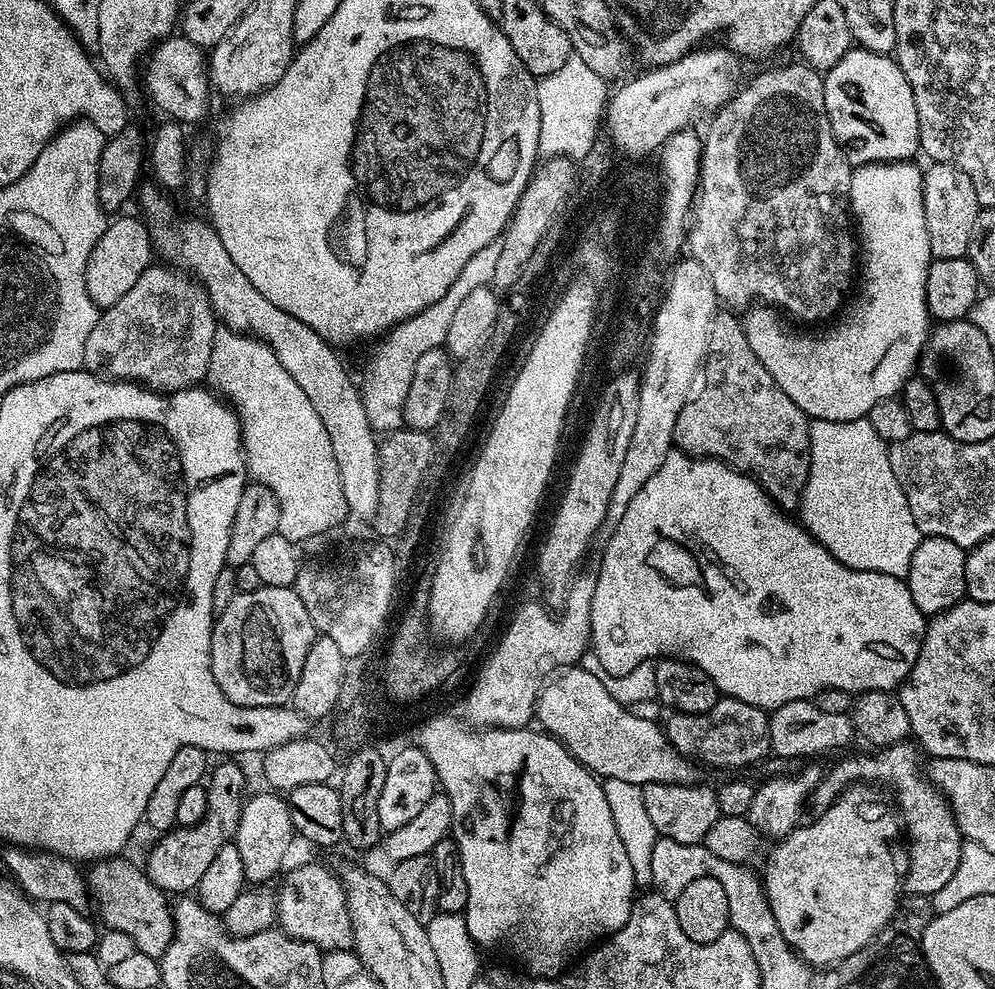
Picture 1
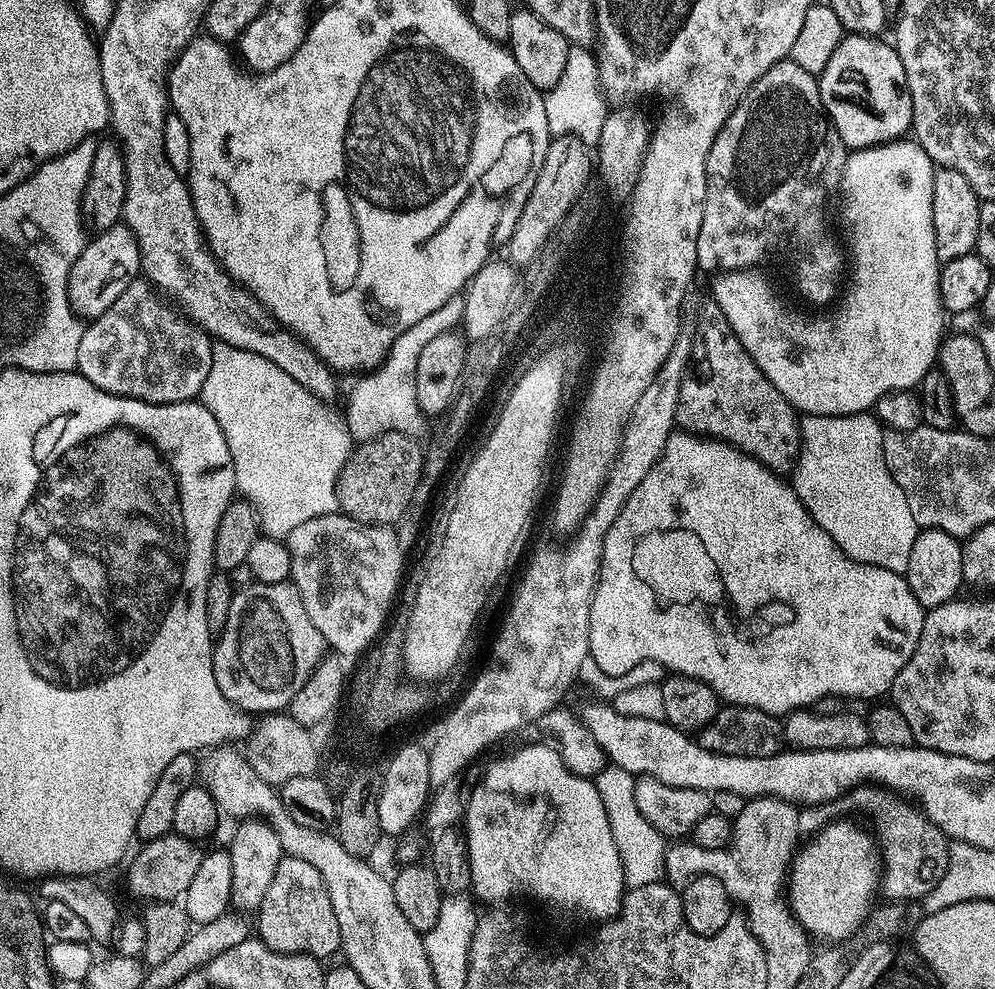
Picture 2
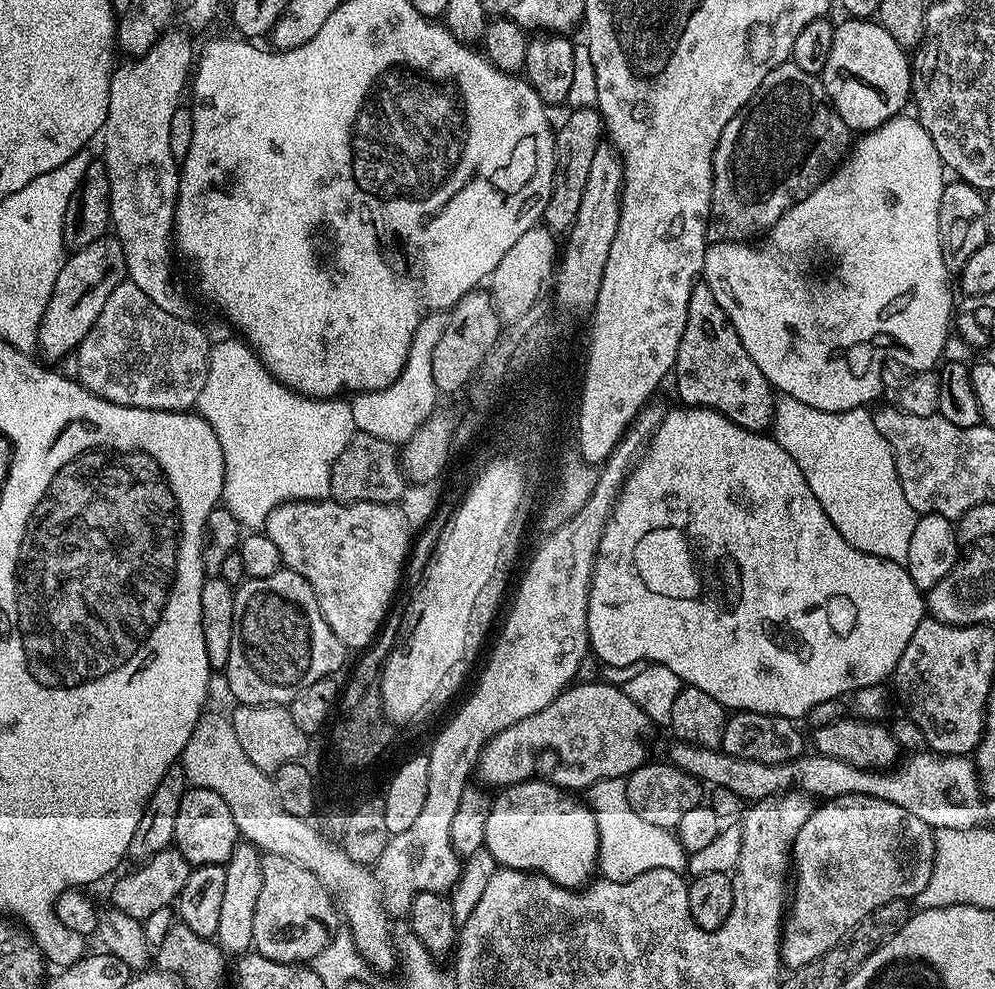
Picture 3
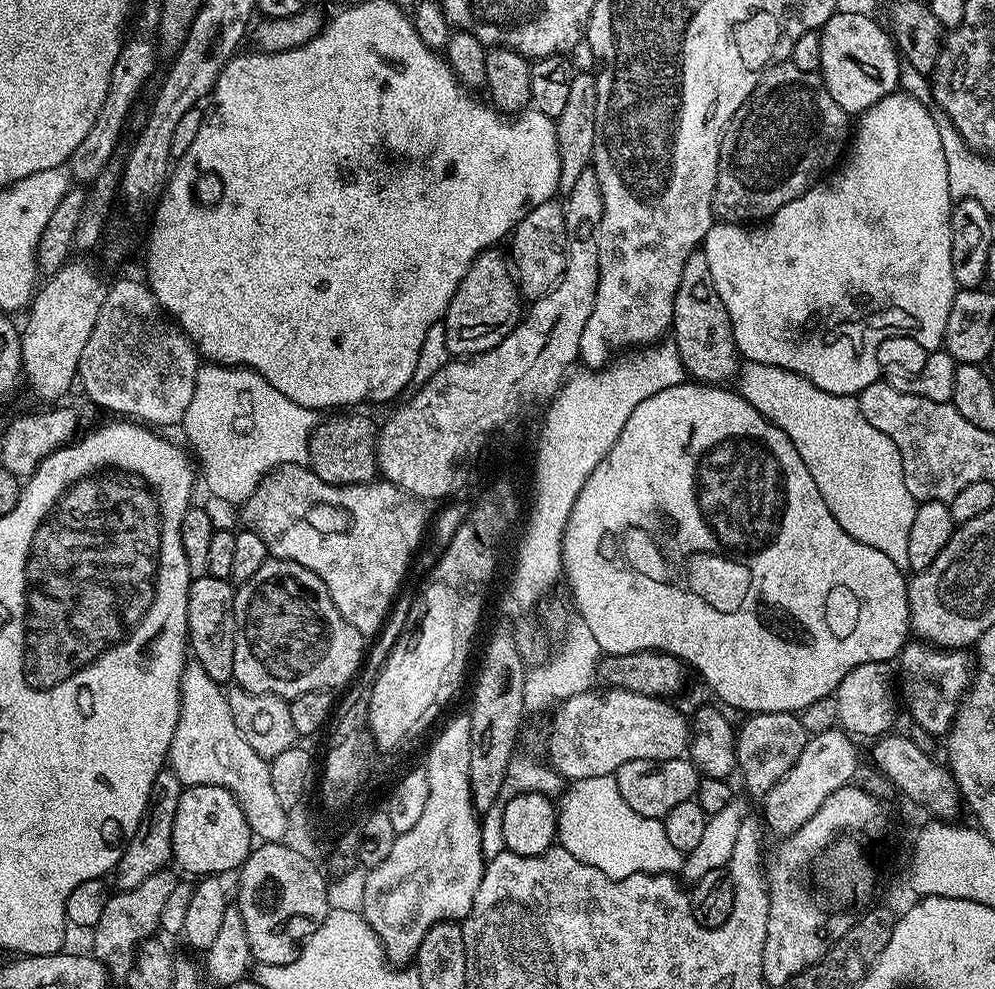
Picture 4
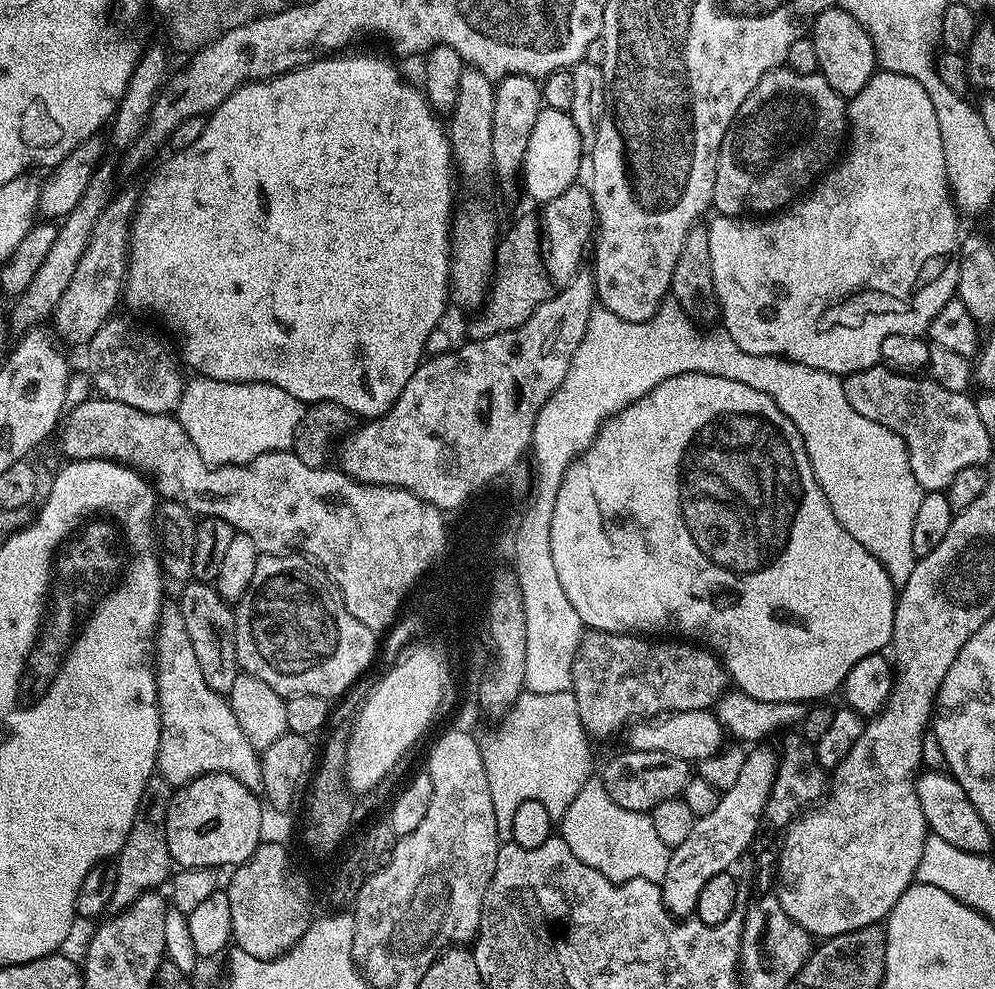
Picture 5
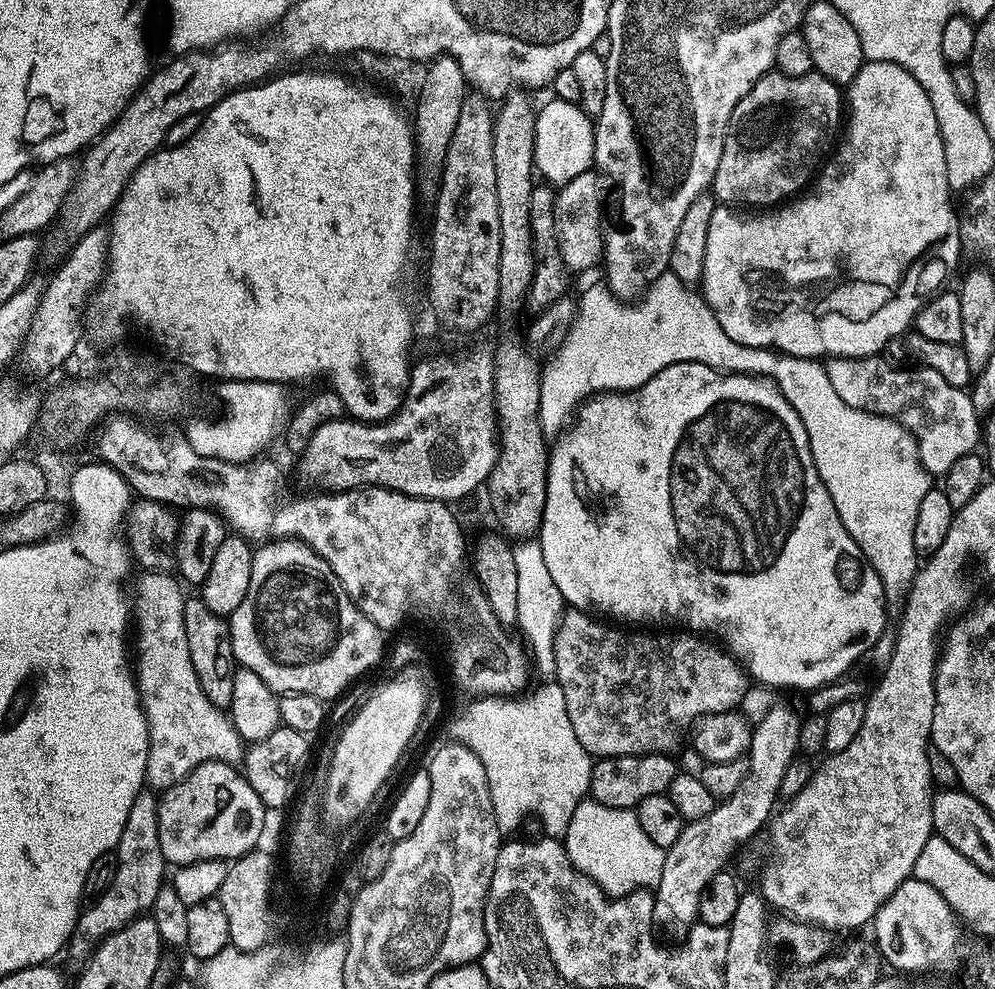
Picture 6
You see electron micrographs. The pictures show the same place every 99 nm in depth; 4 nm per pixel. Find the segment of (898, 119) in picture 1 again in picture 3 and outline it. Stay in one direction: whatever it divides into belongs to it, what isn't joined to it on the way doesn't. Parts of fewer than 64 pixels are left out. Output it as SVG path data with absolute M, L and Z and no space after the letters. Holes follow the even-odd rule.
M844 18L834 30L834 46L822 73L824 89L837 114L853 133L872 132L909 107L912 66L909 53L875 19Z

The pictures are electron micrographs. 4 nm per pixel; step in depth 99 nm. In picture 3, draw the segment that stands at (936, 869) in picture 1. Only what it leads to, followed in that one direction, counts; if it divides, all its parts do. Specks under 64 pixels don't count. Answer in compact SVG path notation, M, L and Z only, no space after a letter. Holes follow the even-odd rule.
M866 794L833 796L817 803L810 818L806 818L802 830L798 830L790 853L790 868L796 871L796 889L790 892L792 905L786 908L780 934L780 959L785 969L801 968L806 962L814 962L826 950L838 946L862 918L866 918L878 906L886 906L895 900L905 902L915 898L930 880L934 870L934 842L936 833L922 818L886 802L882 798L870 798Z

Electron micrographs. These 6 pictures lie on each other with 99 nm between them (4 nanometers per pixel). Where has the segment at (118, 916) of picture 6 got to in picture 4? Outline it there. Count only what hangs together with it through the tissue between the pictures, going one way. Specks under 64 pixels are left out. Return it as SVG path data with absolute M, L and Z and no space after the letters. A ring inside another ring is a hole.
M165 770L154 778L154 786L150 790L148 809L142 814L142 822L138 822L138 830L134 830L134 838L130 838L124 846L122 858L116 863L114 877L116 888L121 892L134 890L134 886L146 882L150 874L158 874L169 867L172 860L172 835L174 834L174 814L178 810L180 795L185 785L170 770Z

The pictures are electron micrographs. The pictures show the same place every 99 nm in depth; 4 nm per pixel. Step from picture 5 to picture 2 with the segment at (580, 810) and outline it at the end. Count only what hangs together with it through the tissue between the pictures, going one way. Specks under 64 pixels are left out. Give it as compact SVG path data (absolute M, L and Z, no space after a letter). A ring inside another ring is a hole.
M609 763L594 777L594 783L602 802L606 806L606 818L610 818L610 834L614 834L614 846L618 846L618 858L622 862L624 882L628 888L659 884L665 879L664 855L666 838L634 806L634 786L637 777Z

